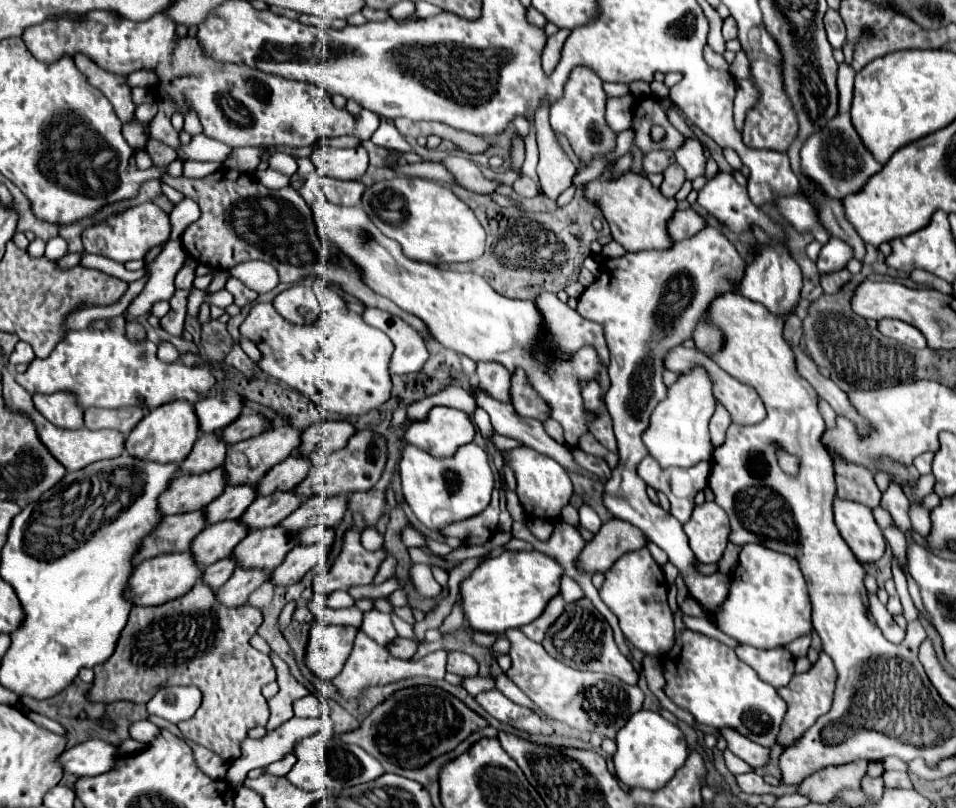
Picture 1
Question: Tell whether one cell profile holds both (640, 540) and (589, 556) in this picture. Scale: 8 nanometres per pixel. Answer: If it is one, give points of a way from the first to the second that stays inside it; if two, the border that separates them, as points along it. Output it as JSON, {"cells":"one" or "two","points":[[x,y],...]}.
{"cells":"one","points":[[611,534]]}

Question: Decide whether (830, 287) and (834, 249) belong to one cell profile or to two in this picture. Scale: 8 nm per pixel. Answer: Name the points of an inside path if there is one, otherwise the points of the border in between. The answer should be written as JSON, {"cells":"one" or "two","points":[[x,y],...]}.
{"cells":"two","points":[[821,274],[837,273],[839,270],[846,268]]}

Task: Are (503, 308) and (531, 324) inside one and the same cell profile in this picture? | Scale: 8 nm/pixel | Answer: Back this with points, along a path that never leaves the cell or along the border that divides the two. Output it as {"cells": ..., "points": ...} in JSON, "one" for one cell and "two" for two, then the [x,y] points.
{"cells":"one","points":[[519,312]]}

